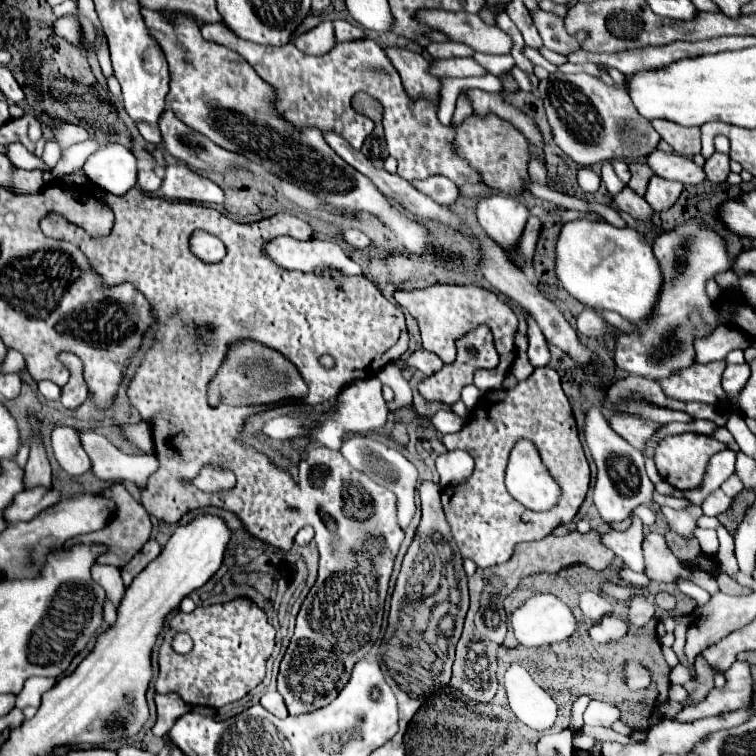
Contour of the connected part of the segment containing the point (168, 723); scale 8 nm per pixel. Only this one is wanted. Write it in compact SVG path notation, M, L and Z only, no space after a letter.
M171 692L155 694L155 706L157 706L157 722L151 728L155 736L165 736L169 728L177 722L177 718L191 710L191 706L187 706L179 694L171 694Z

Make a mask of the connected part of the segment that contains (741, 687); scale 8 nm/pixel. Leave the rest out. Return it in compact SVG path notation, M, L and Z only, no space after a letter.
M735 662L727 674L727 684L721 688L714 687L703 702L697 706L689 706L679 712L677 720L699 720L705 716L719 716L735 710L745 710L753 702L755 680L751 678L749 662Z

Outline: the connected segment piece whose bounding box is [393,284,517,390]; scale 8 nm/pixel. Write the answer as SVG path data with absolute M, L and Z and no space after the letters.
M433 284L429 288L415 290L415 292L395 290L393 298L399 306L409 310L411 316L419 322L419 332L421 332L421 340L425 342L425 348L429 348L431 352L441 356L441 360L445 364L455 360L455 354L457 354L455 342L461 336L465 336L467 332L475 330L481 324L487 324L493 332L493 340L495 340L495 348L499 352L500 363L492 370L477 370L476 372L489 372L489 376L475 376L474 385L480 390L496 390L502 387L502 382L515 360L513 334L517 330L517 316L503 300L499 300L499 296L495 296L489 290L477 288L477 286Z

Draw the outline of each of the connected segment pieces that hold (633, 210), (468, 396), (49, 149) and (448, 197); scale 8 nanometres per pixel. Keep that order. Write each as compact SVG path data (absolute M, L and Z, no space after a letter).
M627 186L623 192L619 192L619 194L613 198L613 202L617 204L619 210L627 212L629 216L633 216L635 220L641 220L641 222L651 220L651 216L655 214L655 212L651 210L651 206L645 202L645 198L641 198L639 194L635 194L629 186Z
M473 384L465 386L463 392L461 392L461 400L463 400L463 404L467 406L467 410L473 410L473 408L477 406L477 400L479 400L479 398L481 398L481 392L479 392Z
M48 141L45 145L42 160L46 162L51 168L53 168L57 161L61 159L60 148L55 141Z
M429 176L425 180L413 180L411 184L443 206L451 206L459 196L459 188L445 176Z

